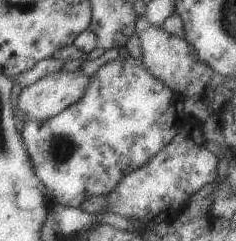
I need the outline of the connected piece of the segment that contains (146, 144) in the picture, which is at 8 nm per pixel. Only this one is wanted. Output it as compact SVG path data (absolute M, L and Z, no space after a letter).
M129 55L99 66L89 77L87 88L75 104L47 120L23 123L21 139L32 162L33 172L45 185L48 203L78 208L84 199L92 195L107 196L124 176L141 168L176 135L173 127L178 121L181 106L177 95L154 78L139 58Z

